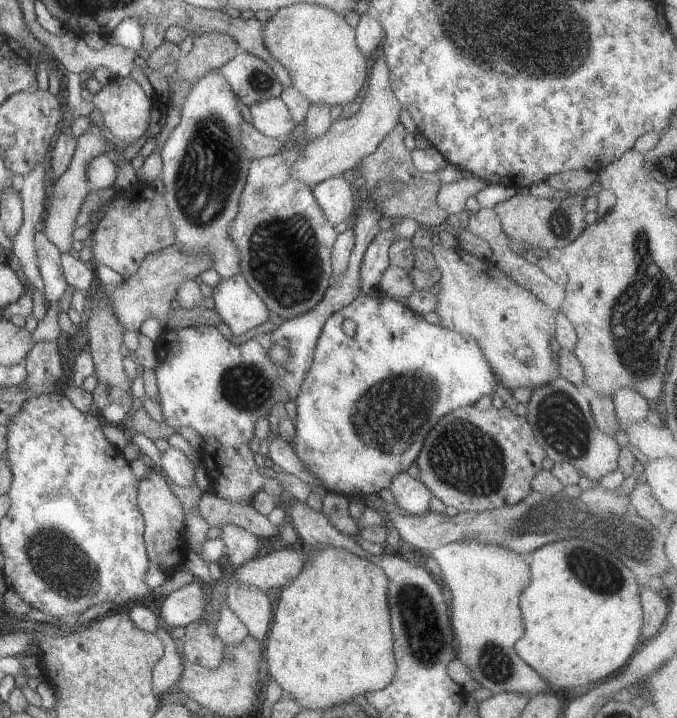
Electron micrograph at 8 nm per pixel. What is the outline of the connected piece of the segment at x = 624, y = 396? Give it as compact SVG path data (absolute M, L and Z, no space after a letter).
M621 389L613 396L615 413L620 428L626 429L630 424L646 421L650 412L648 401L638 391Z

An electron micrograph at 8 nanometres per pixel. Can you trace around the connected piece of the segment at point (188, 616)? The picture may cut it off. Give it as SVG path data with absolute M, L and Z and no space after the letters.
M199 579L170 593L160 606L160 623L169 631L186 626L203 615L206 594Z

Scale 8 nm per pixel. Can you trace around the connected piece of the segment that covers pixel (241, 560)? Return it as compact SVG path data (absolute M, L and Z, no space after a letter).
M222 525L220 538L225 542L224 559L232 562L234 569L257 557L266 541L234 525Z

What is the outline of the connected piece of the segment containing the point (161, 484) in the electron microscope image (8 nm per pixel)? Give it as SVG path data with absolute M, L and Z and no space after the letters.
M160 473L146 474L139 482L137 503L145 520L145 547L150 563L171 575L183 567L189 545L185 545L185 514L180 499Z

